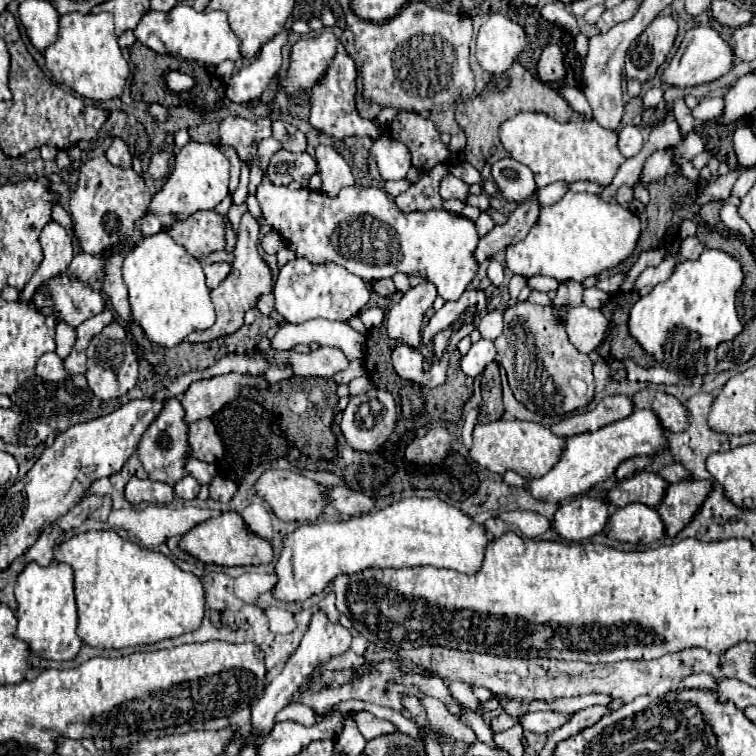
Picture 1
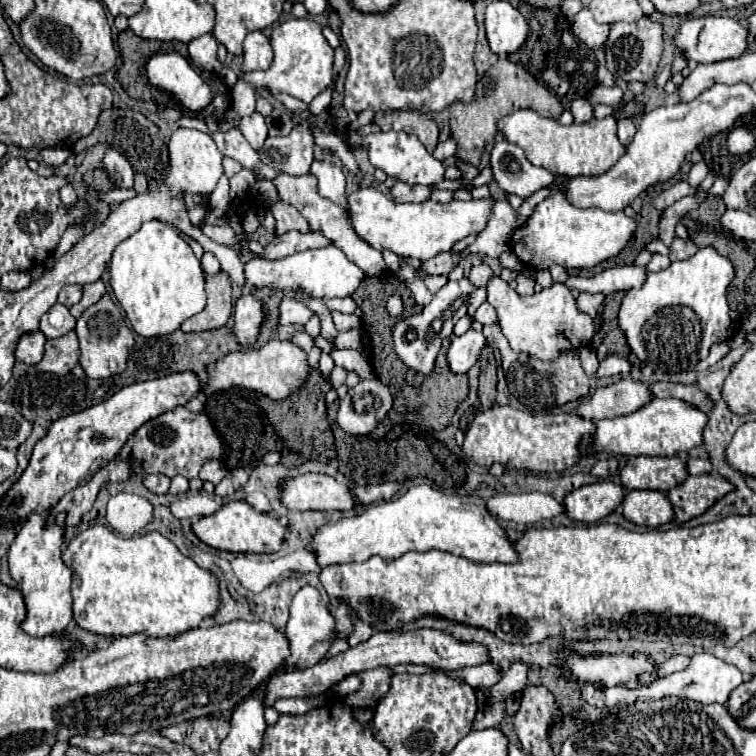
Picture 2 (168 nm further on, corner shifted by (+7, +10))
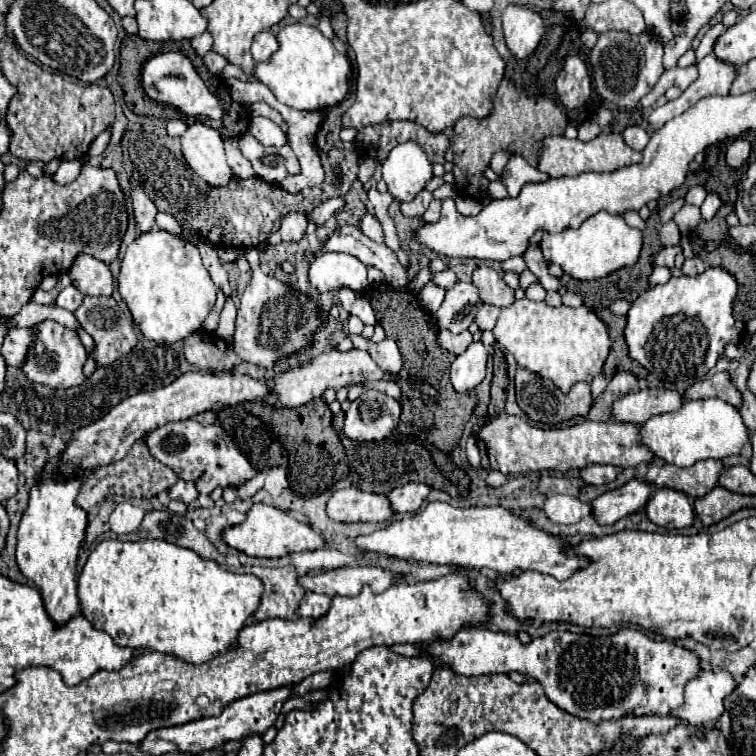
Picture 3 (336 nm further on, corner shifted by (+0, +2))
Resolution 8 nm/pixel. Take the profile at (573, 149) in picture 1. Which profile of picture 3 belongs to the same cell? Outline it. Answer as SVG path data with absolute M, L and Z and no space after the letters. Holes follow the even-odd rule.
M600 133L596 139L584 143L580 139L566 139L566 137L544 137L542 145L540 145L540 153L538 153L538 169L548 173L550 177L576 177L580 173L612 173L620 167L632 165L632 163L640 163L642 161L642 153L630 149L620 133Z

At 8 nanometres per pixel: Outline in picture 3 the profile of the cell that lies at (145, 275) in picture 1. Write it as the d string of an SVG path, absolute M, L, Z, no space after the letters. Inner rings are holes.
M154 229L148 233L142 233L134 243L128 245L124 259L120 263L120 275L118 275L118 291L122 299L126 301L134 323L140 327L142 335L156 343L176 343L186 339L188 335L202 329L204 319L212 311L216 303L216 285L210 279L210 273L200 261L198 247L190 241L186 241L180 235L168 233L164 229Z

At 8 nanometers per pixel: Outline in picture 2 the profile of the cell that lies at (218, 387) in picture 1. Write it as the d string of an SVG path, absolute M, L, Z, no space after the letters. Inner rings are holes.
M273 339L267 345L263 345L259 351L255 349L235 351L219 359L215 365L211 365L207 369L209 377L205 381L207 383L205 395L223 391L229 387L245 387L245 389L263 393L271 399L287 399L293 391L297 391L305 383L305 377L309 377L309 371L311 371L311 365L307 363L307 351L303 351L291 341Z

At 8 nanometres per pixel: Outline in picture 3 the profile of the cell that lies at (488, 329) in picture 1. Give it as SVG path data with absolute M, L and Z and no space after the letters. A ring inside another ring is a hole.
M482 305L476 313L476 323L478 327L484 331L484 329L494 329L496 321L498 321L498 315L500 315L500 309L494 307L494 305Z

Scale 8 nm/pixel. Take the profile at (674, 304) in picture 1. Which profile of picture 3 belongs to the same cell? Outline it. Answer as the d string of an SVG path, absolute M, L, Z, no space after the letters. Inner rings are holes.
M708 267L696 277L670 277L668 283L646 289L630 305L626 343L630 357L668 385L700 381L718 361L728 343L740 343L744 323L732 315L736 279L722 267Z

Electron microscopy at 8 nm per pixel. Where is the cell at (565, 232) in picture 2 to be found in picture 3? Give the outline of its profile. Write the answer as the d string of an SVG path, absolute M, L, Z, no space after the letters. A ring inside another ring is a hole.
M600 211L588 217L578 229L564 229L562 233L544 233L540 249L548 265L560 265L564 273L574 279L592 281L606 277L616 269L634 265L642 249L642 231L628 227L620 215Z

